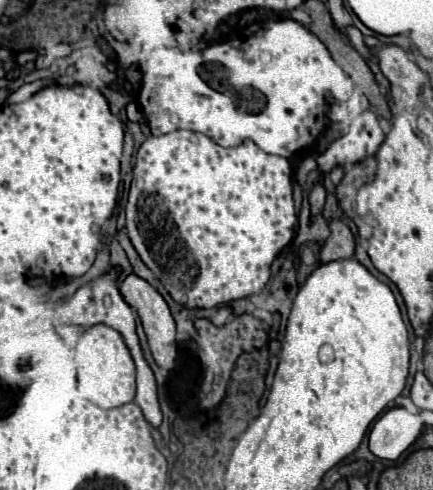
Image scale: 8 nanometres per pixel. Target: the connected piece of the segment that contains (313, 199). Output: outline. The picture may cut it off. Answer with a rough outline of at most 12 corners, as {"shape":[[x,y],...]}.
{"shape":[[316,184],[310,192],[312,216],[320,214],[326,190]]}

